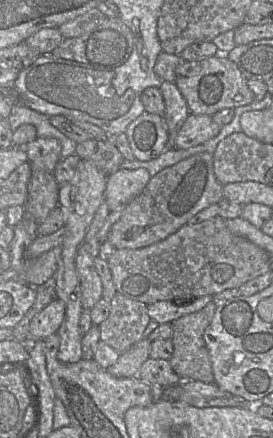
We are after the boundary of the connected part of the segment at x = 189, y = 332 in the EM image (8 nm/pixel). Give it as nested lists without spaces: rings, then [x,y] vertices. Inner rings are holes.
[[[212,301],[201,310],[171,322],[173,354],[169,362],[181,380],[214,383],[210,355],[203,335],[215,310],[216,304]]]

